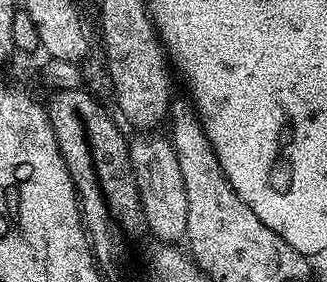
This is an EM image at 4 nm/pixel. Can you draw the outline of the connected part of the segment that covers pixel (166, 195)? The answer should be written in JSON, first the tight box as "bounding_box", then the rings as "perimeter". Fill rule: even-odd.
{"bounding_box":[129,133,188,245],"perimeter":[[[138,133],[135,139],[129,140],[130,164],[134,170],[134,180],[138,186],[138,196],[142,206],[142,218],[145,230],[151,231],[162,245],[174,245],[186,238],[188,225],[188,197],[184,197],[184,176],[180,173],[180,161],[176,161],[174,145],[165,134]]]}

